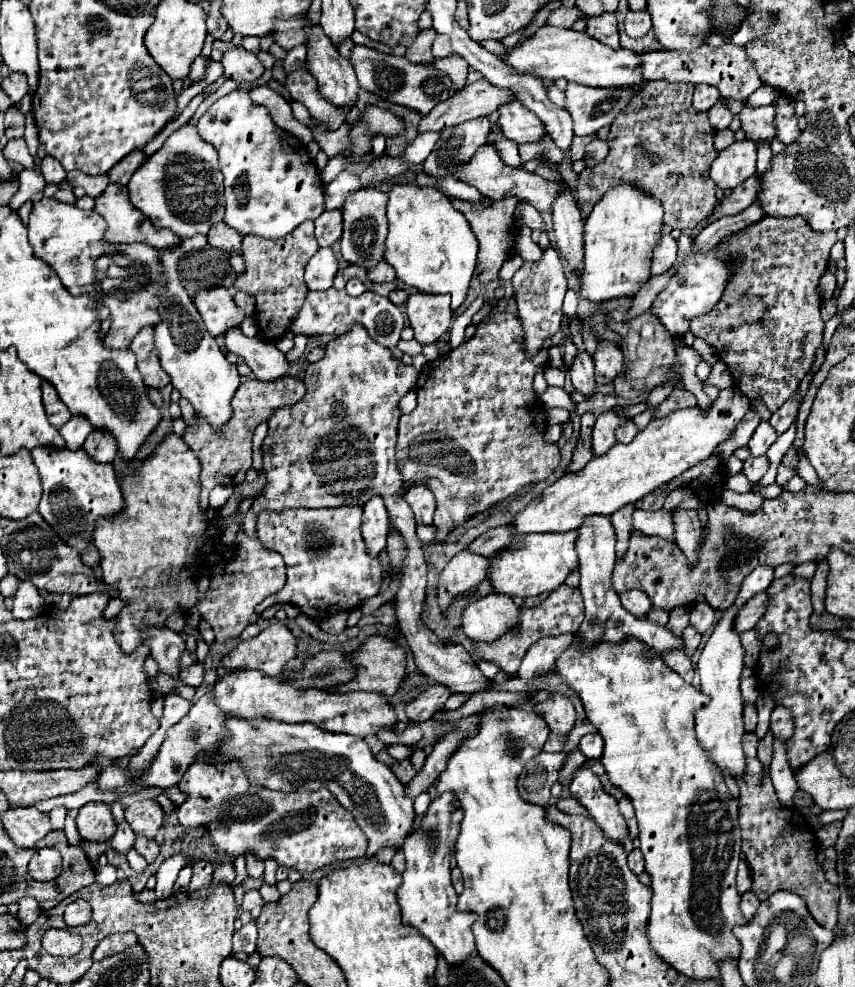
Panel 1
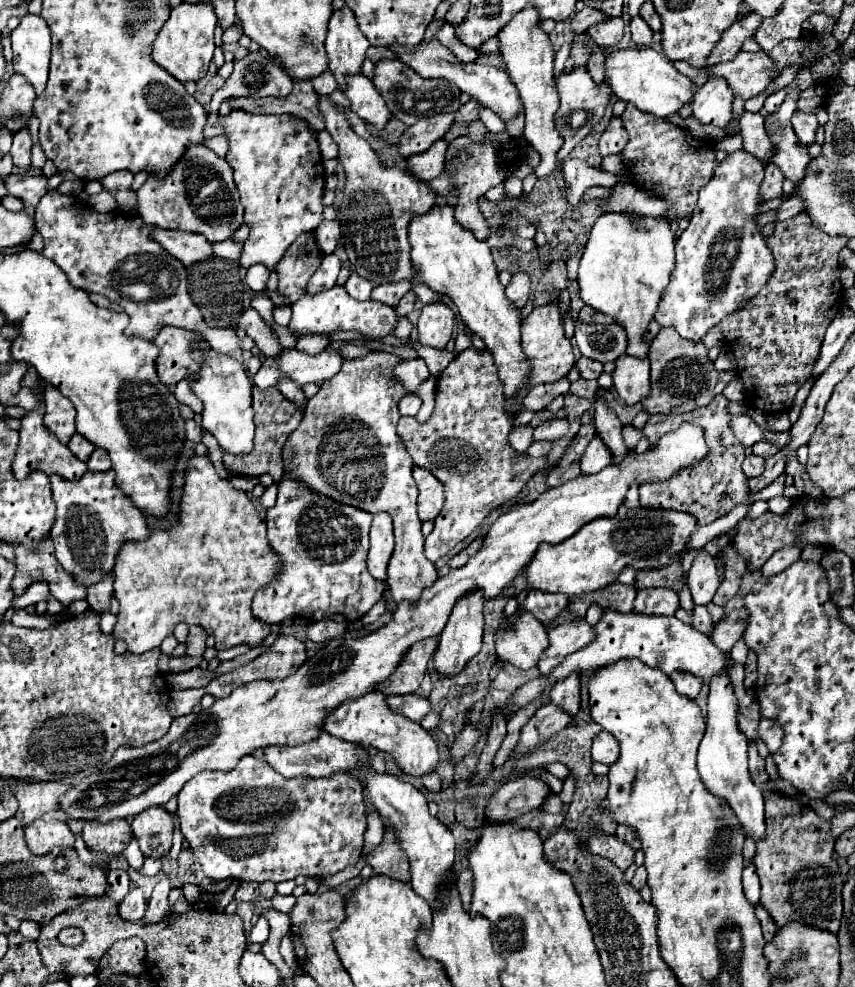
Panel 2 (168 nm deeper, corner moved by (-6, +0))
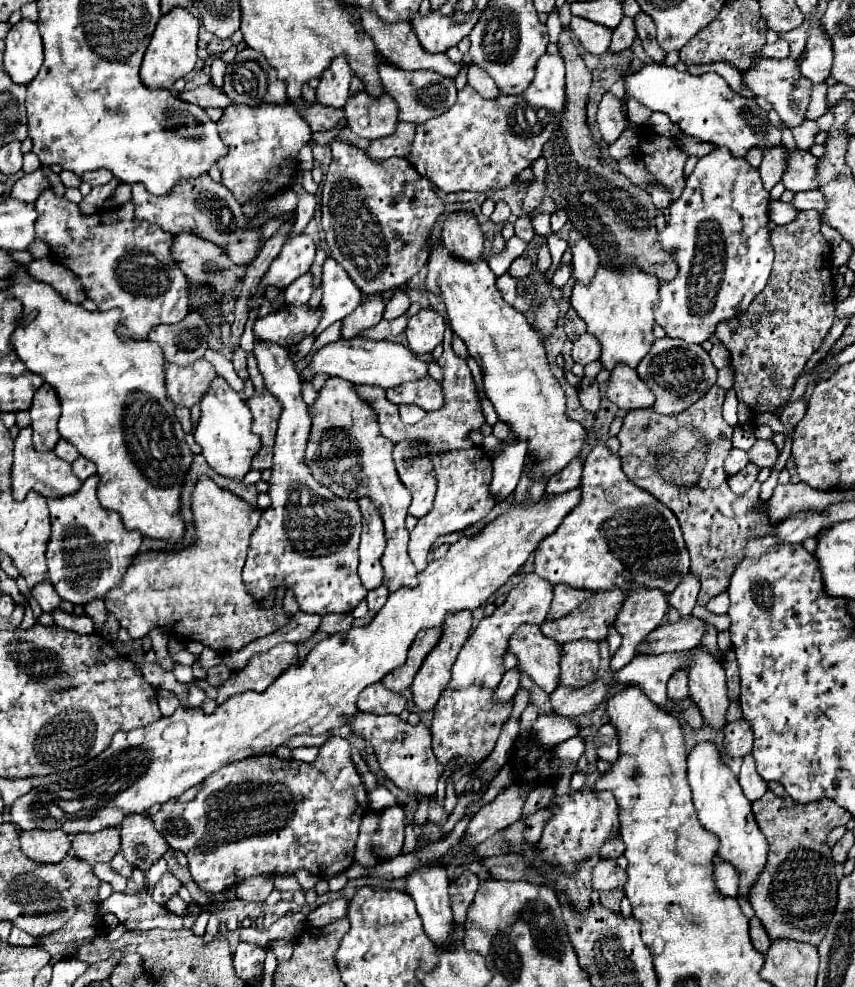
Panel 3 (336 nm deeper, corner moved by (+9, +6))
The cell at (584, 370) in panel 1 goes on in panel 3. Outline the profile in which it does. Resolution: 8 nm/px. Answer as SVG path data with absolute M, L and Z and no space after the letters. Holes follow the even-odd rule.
M601 441L595 443L585 461L579 487L581 503L563 519L561 527L549 535L549 539L539 543L535 551L535 573L553 585L565 583L589 591L609 591L613 587L619 587L621 591L661 589L665 595L671 595L681 579L691 571L691 559L673 511L655 499L649 491L635 487L623 473L619 457L609 453Z

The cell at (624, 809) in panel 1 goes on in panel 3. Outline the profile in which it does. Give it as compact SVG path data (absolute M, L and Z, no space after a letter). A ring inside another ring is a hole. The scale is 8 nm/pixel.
M619 837L607 841L607 843L603 845L601 853L599 853L601 859L613 859L613 861L617 861L621 855L623 855L623 843L621 843Z

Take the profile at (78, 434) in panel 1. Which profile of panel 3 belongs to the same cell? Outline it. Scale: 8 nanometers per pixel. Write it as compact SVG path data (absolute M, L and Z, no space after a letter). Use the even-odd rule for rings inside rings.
M61 439L59 443L57 443L57 447L55 447L55 453L63 459L63 461L67 461L67 463L73 463L77 457L79 457L79 453L77 453L77 449L71 445L71 443L67 443L65 439Z

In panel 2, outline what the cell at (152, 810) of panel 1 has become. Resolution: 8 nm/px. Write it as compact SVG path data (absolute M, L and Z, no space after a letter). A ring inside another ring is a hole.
M152 807L132 819L132 833L148 857L162 857L172 847L174 819L164 807Z

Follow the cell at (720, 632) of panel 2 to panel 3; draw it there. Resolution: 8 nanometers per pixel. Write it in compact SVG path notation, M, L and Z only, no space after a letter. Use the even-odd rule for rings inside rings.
M685 617L679 619L675 623L663 621L657 629L653 629L653 633L649 633L639 645L635 653L641 655L661 655L671 653L671 651L687 651L693 649L701 643L705 631L705 621L697 619L697 617Z

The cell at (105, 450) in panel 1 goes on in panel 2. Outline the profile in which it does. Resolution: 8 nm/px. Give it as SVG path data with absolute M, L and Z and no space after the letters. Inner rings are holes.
M94 449L92 457L88 459L88 469L92 469L92 471L108 471L110 469L108 453L104 453L104 449Z

